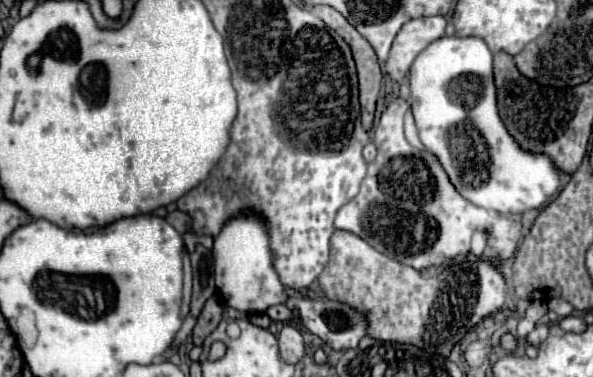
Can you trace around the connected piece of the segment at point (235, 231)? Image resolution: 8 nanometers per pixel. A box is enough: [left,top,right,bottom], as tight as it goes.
[214,215,288,313]

